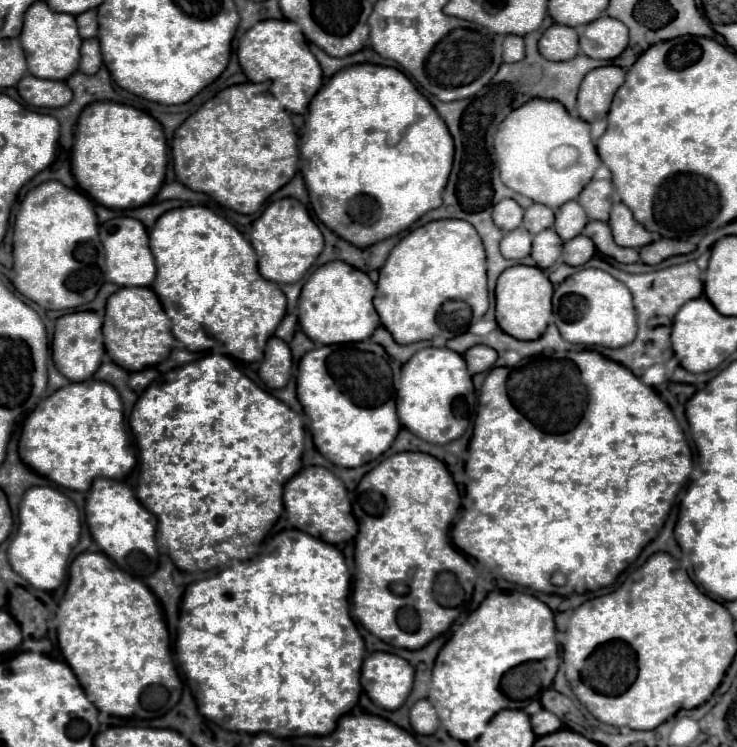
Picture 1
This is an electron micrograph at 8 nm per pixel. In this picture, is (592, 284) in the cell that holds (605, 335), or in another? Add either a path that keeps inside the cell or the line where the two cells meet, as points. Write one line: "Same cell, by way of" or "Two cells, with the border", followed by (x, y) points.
Same cell, by way of (614, 331), (610, 320)

